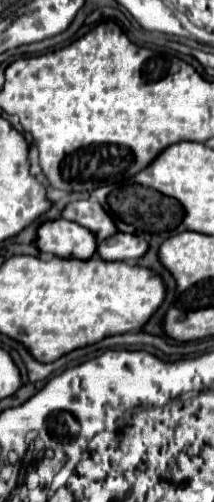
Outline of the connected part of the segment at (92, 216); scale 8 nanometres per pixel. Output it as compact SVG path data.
M96 200L70 202L64 208L62 218L72 220L72 222L88 228L90 232L96 234L98 242L102 242L102 238L110 238L110 234L118 232L110 214L106 214L106 210L102 210L102 204L96 202Z

